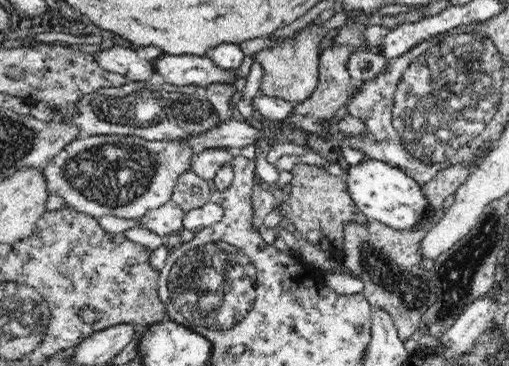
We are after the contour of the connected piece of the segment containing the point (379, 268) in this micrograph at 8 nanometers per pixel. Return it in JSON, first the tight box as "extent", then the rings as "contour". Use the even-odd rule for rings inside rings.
{"extent":[342,221,435,342],"contour":[[[370,221],[368,225],[347,223],[344,228],[342,263],[360,276],[363,281],[361,293],[365,299],[374,308],[386,309],[390,313],[398,336],[404,342],[416,337],[424,312],[435,301],[434,287],[429,279],[430,270],[418,267],[423,260],[419,246],[430,229],[424,226],[413,231],[399,231],[378,221]]]}

